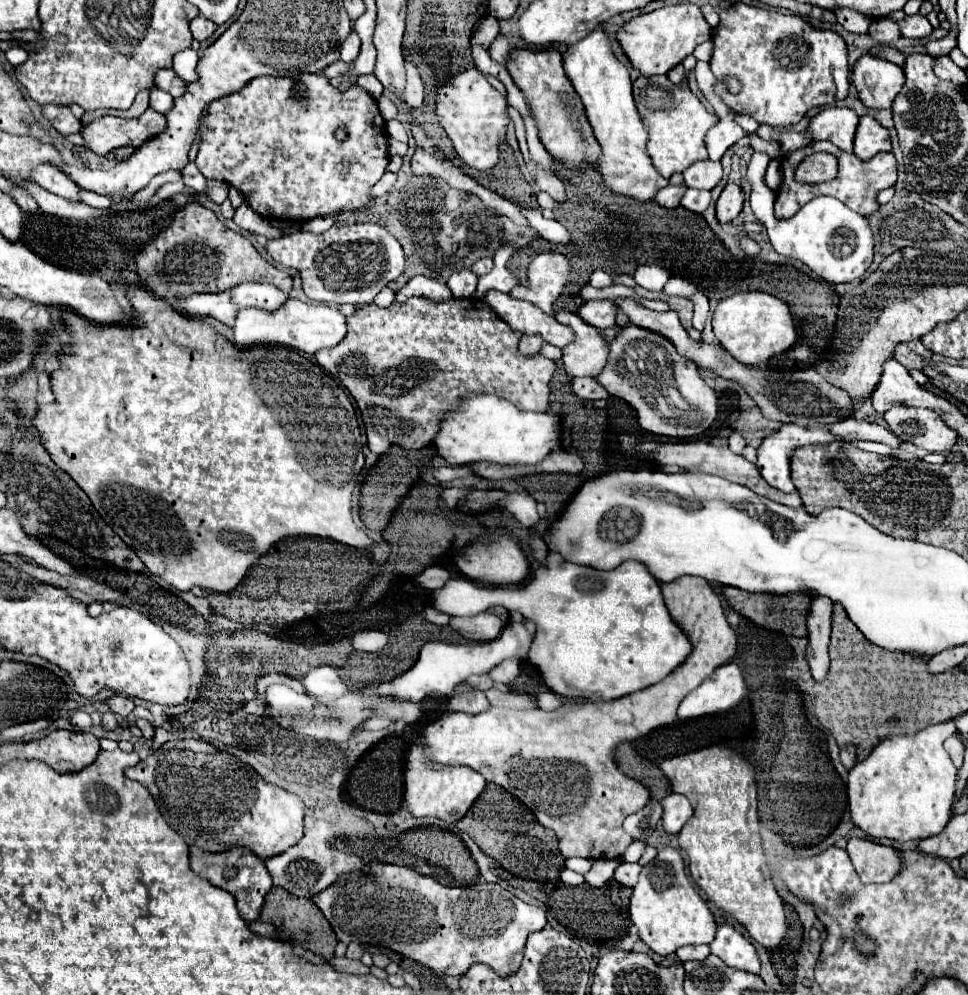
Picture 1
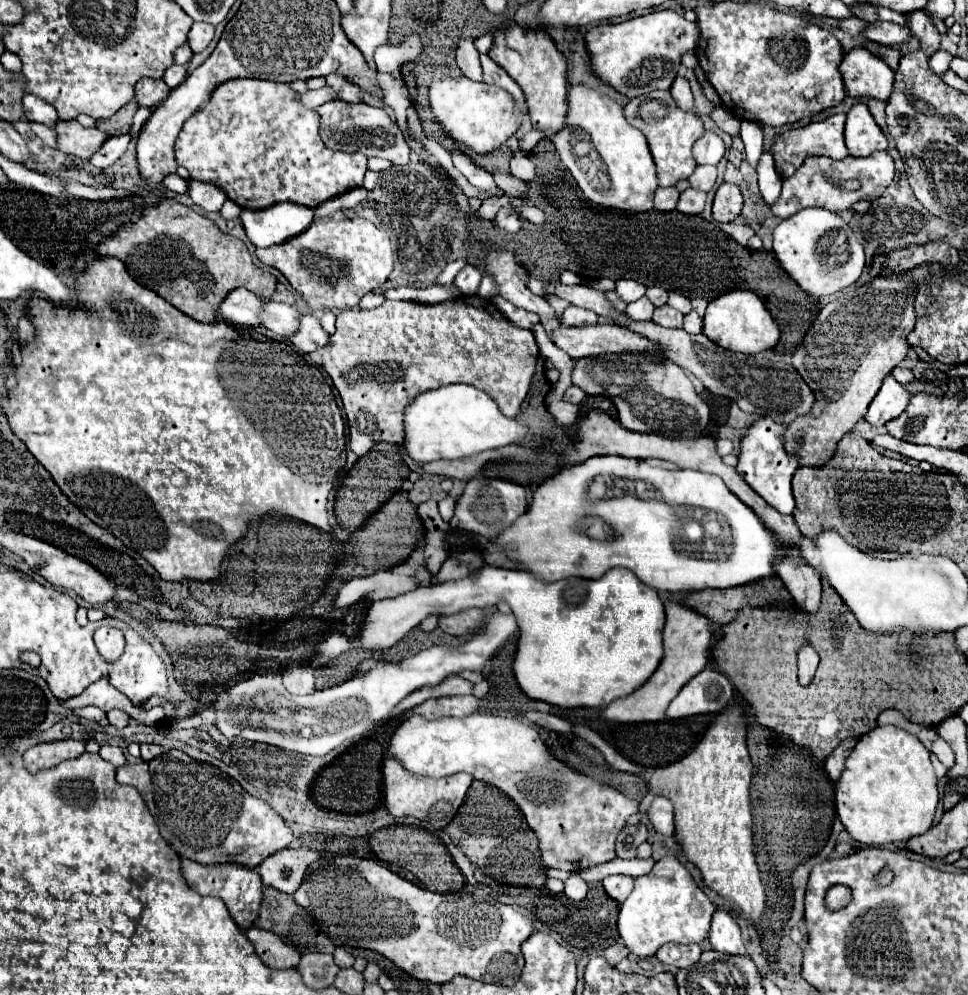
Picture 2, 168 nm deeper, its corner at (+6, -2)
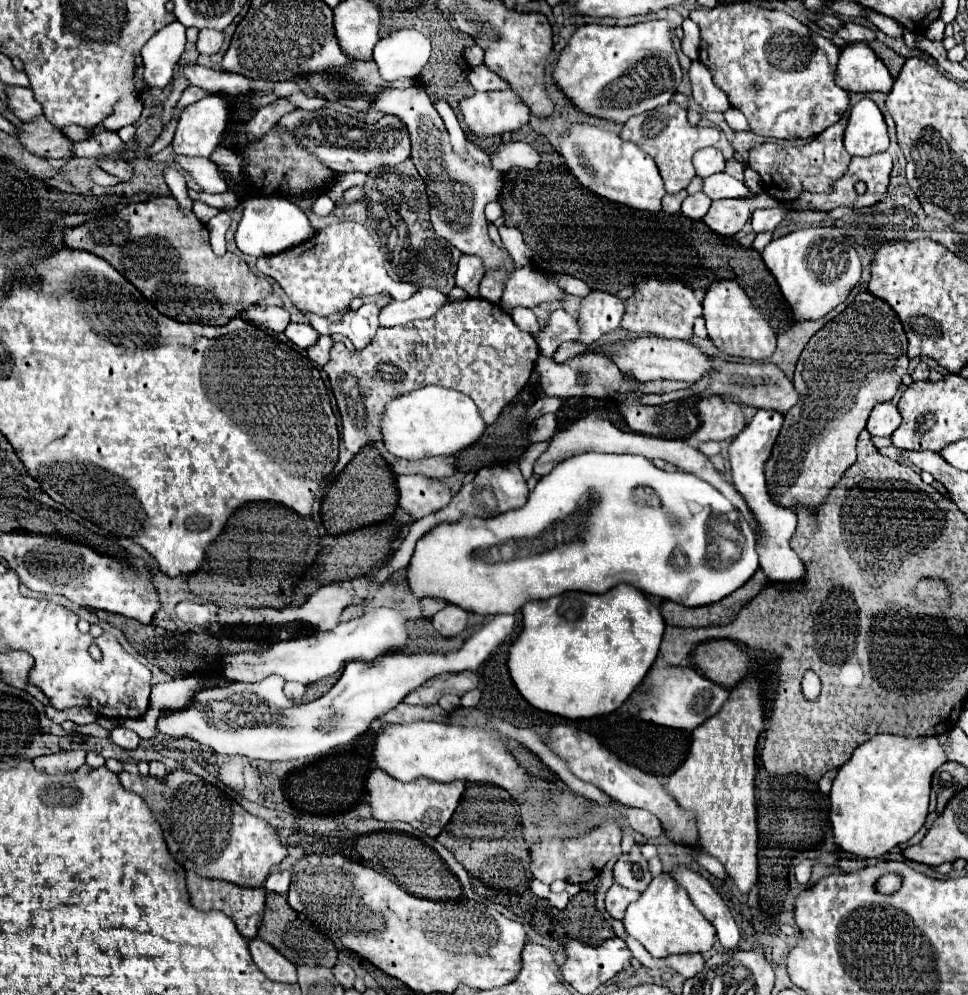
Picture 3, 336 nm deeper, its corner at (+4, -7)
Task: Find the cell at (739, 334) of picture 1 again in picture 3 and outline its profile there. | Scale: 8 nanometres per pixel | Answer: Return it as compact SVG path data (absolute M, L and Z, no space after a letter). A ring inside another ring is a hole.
M720 280L706 290L704 296L704 320L710 340L726 354L750 360L764 360L772 356L776 348L776 334L772 326L762 318L762 314L750 304L746 292L734 280Z

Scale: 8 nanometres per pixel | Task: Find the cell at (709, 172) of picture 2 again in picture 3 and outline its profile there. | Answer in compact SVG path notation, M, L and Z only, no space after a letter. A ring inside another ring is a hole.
M714 174L704 178L704 192L712 198L754 198L756 192L748 190L740 180L728 176L728 174Z

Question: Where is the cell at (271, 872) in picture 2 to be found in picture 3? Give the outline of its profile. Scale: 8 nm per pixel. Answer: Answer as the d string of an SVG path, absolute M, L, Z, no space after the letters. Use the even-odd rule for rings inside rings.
M272 872L264 884L266 890L272 890L272 892L278 892L278 894L286 894L288 892L288 886L290 886L290 872Z

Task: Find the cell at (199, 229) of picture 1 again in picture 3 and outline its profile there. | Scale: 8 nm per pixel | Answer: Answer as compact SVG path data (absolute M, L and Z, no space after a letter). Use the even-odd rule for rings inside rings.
M172 196L130 202L120 212L66 228L62 236L66 246L104 258L122 272L160 314L178 322L224 326L248 306L272 294L272 284L252 274L248 264L236 254L226 252L218 258L210 248L208 228L194 212L184 214Z

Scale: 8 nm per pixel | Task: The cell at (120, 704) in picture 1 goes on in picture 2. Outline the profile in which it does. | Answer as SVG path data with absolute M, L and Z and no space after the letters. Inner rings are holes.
M112 709L112 711L108 711L108 721L110 721L110 725L114 725L114 727L118 727L118 729L122 729L122 727L126 727L128 725L128 713L124 713L124 711L120 711L120 709Z

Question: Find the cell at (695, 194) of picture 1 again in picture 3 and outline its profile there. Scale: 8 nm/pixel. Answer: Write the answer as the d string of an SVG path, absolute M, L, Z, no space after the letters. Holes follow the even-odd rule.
M698 192L698 194L692 194L684 200L682 204L682 214L688 216L688 218L694 218L694 220L702 220L710 208L712 200L704 194L704 192Z

